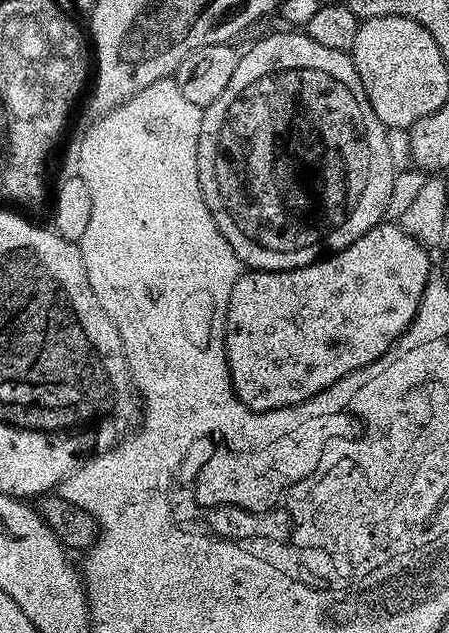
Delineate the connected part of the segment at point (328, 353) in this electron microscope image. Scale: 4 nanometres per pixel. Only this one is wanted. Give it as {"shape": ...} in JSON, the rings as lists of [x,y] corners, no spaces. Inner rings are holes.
{"shape":[[[383,221],[377,227],[368,229],[368,233],[364,233],[356,241],[352,241],[352,245],[348,245],[342,251],[327,254],[315,263],[308,264],[307,267],[297,267],[291,271],[250,269],[239,275],[226,310],[226,364],[230,370],[230,383],[234,387],[236,397],[245,407],[253,411],[278,411],[282,407],[295,407],[296,404],[304,403],[314,395],[327,391],[345,375],[351,375],[353,371],[359,371],[361,367],[367,367],[369,363],[381,359],[397,344],[398,338],[405,335],[410,324],[414,322],[418,306],[422,304],[424,289],[432,278],[430,255],[431,252],[406,233],[402,226]]]}

